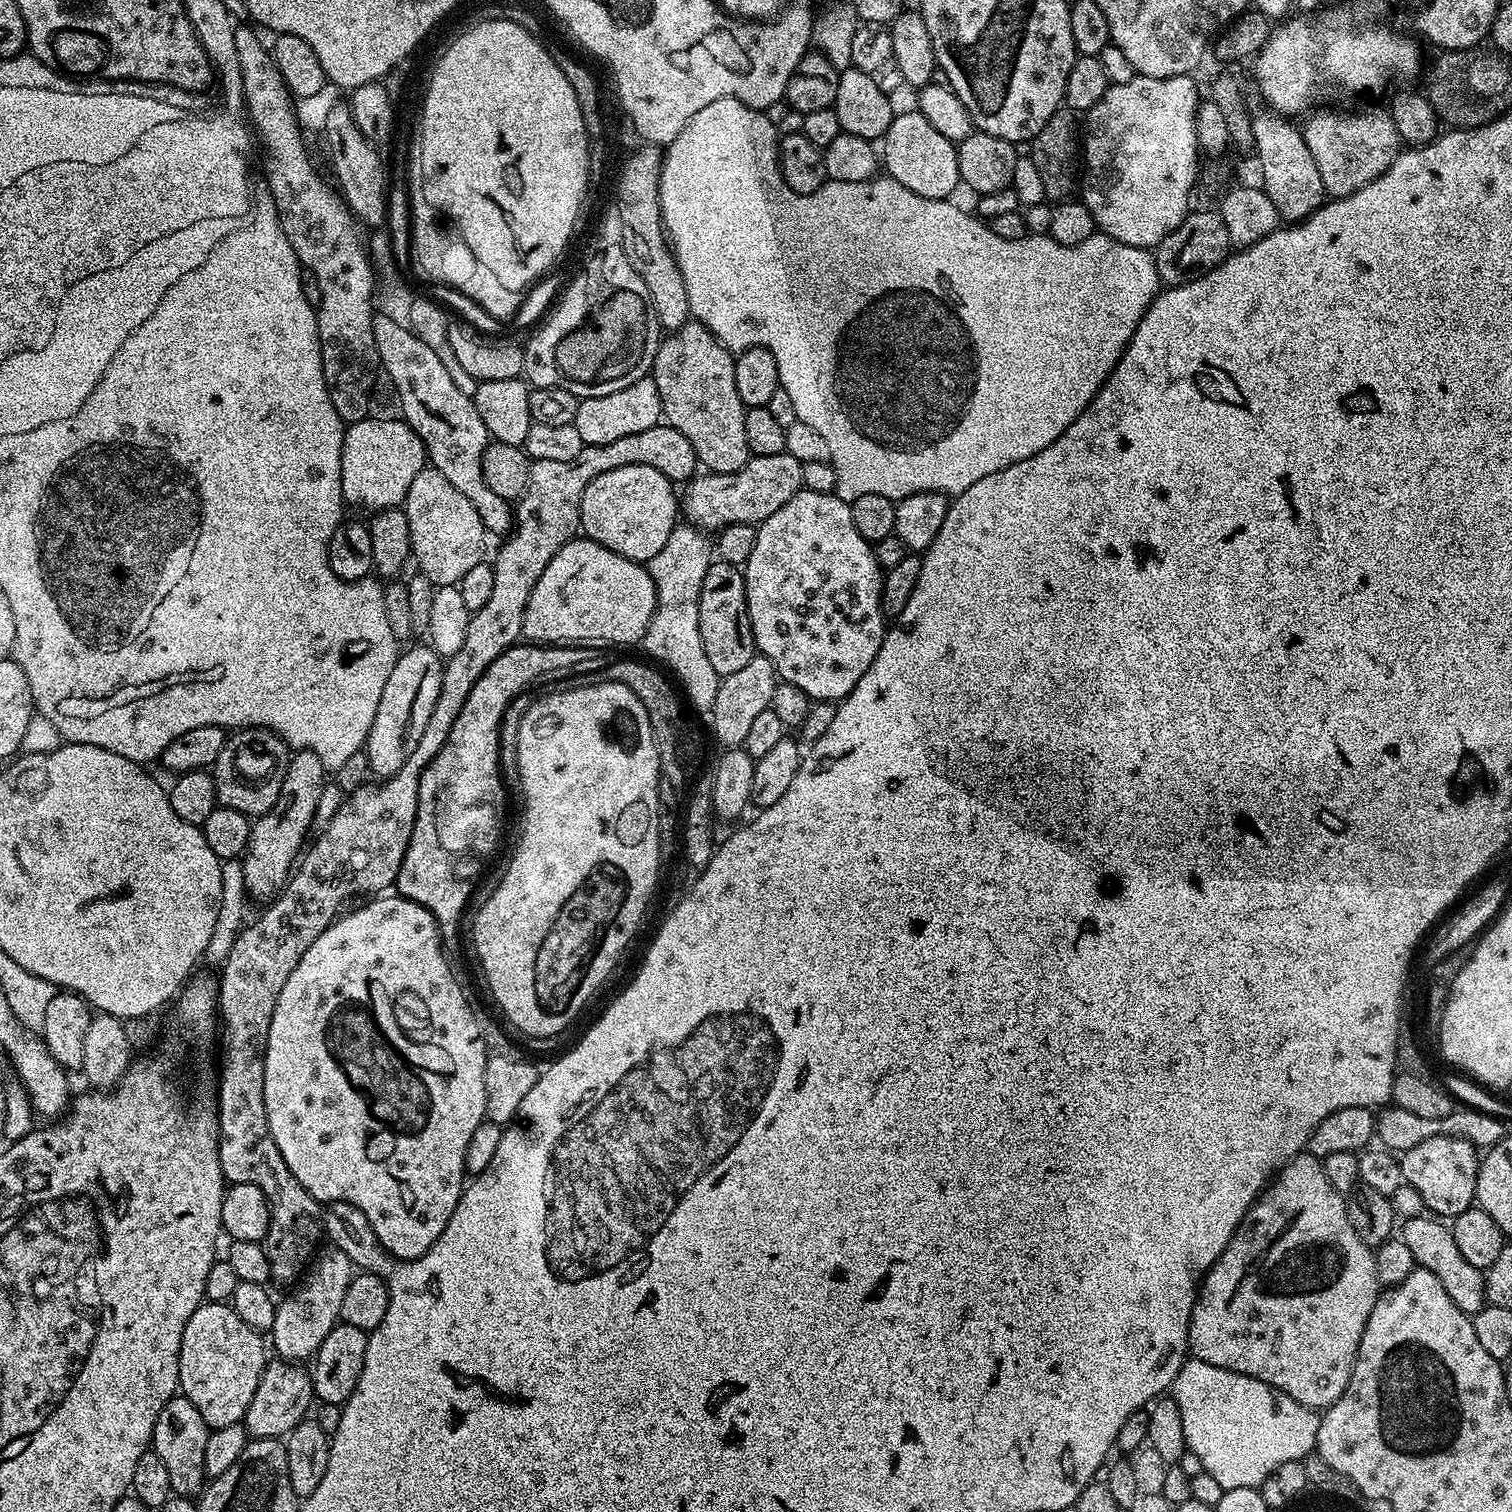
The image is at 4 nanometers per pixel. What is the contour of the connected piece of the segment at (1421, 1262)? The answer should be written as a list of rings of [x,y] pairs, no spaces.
[[[1432,1214],[1423,1215],[1412,1216],[1404,1224],[1402,1238],[1406,1246],[1410,1246],[1410,1254],[1414,1254],[1419,1267],[1430,1270],[1430,1274],[1434,1274],[1434,1278],[1442,1282],[1442,1290],[1450,1294],[1450,1302],[1454,1302],[1458,1310],[1462,1310],[1467,1316],[1476,1316],[1478,1310],[1482,1310],[1488,1303],[1485,1269],[1466,1262],[1466,1257],[1458,1251],[1458,1246],[1454,1242],[1451,1227],[1443,1219]]]

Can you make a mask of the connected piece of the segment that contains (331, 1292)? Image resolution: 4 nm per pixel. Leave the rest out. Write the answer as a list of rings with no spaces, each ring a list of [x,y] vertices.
[[[325,1248],[324,1253],[321,1251],[311,1261],[303,1279],[289,1291],[293,1292],[276,1305],[274,1326],[270,1329],[270,1344],[276,1347],[275,1355],[285,1362],[311,1361],[322,1346],[326,1334],[330,1334],[330,1330],[340,1320],[342,1297],[346,1295],[346,1286],[350,1286],[352,1281],[354,1265],[341,1248]]]

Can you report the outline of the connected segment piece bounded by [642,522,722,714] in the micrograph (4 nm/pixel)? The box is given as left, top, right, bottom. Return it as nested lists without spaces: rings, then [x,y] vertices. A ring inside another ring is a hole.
[[[689,522],[677,523],[670,538],[666,538],[666,546],[662,546],[662,550],[658,550],[658,554],[654,554],[654,558],[647,561],[648,573],[656,582],[658,599],[656,613],[648,623],[642,641],[642,647],[653,656],[651,659],[667,669],[678,684],[680,679],[679,687],[682,692],[684,687],[683,695],[686,700],[688,695],[689,702],[704,714],[711,713],[722,679],[714,670],[714,666],[710,666],[710,658],[706,658],[698,626],[702,578],[706,578],[706,570],[714,562],[714,544],[707,538],[709,537],[695,525]]]

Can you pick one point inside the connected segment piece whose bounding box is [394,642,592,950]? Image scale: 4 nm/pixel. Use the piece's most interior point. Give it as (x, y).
(460, 815)

